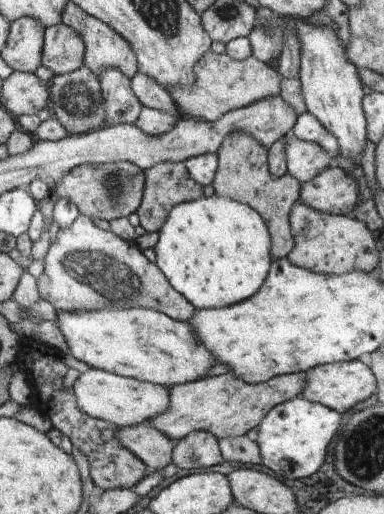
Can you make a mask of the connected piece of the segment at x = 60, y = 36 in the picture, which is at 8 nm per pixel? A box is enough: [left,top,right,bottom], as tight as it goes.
[42,23,85,75]

